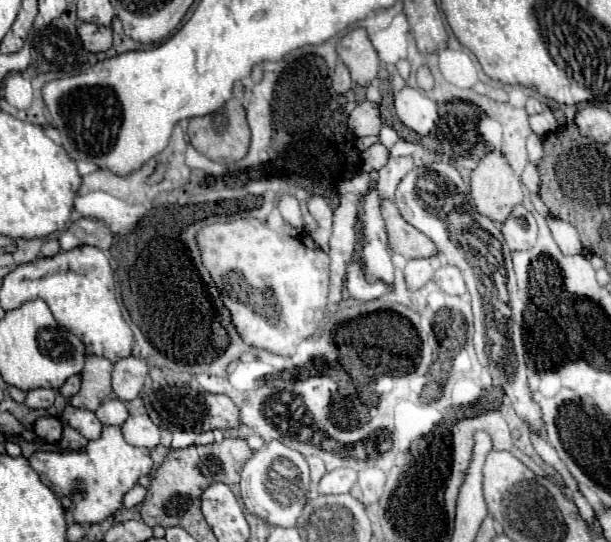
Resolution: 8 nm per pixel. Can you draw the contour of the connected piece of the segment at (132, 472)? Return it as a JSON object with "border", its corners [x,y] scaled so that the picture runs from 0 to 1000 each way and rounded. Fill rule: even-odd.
{"border":[[[172,788],[169,803],[162,810],[147,812],[134,832],[61,832],[47,843],[47,854],[83,899],[83,906],[97,921],[103,921],[103,935],[113,939],[123,961],[133,969],[162,965],[172,961],[178,950],[188,950],[201,932],[201,913],[218,895],[224,895],[224,884],[231,876],[241,876],[250,865],[244,832],[211,821],[201,810],[195,788]]]}

